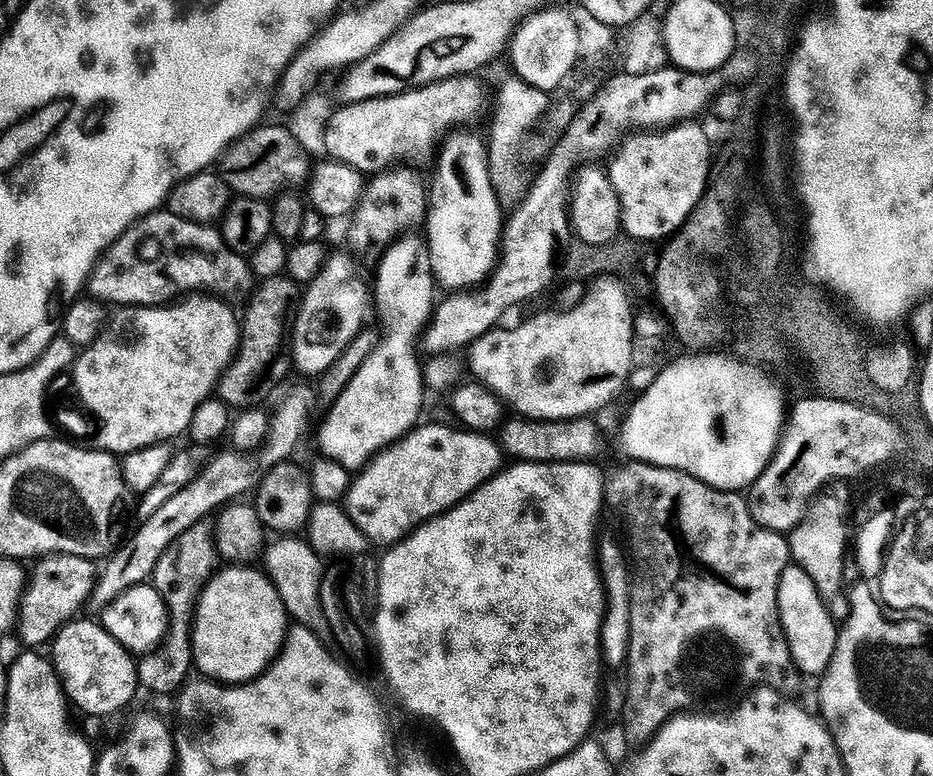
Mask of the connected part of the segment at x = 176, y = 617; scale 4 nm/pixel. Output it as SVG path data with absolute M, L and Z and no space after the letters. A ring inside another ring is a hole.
M205 520L194 526L178 538L176 543L176 560L174 559L174 572L179 576L178 586L174 590L174 596L169 600L170 618L168 617L166 644L166 672L154 672L150 676L138 678L141 687L156 694L170 694L177 692L185 685L186 676L192 672L194 661L192 659L192 623L195 620L195 605L200 587L208 582L215 573L218 563L218 551L216 532L211 521ZM186 678L186 679L185 679Z

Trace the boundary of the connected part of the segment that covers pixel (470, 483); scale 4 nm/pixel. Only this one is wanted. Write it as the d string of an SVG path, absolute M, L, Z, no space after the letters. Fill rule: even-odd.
M421 425L381 450L349 486L344 506L371 543L394 546L421 524L469 498L490 478L488 442L483 433Z

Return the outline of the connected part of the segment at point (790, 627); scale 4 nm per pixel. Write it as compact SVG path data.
M790 566L780 579L778 594L780 607L779 627L784 627L784 636L788 639L788 652L791 663L797 673L805 672L808 676L823 677L830 666L832 655L836 649L838 624L835 624L833 613L822 602L814 582L810 582L810 574L806 570Z

